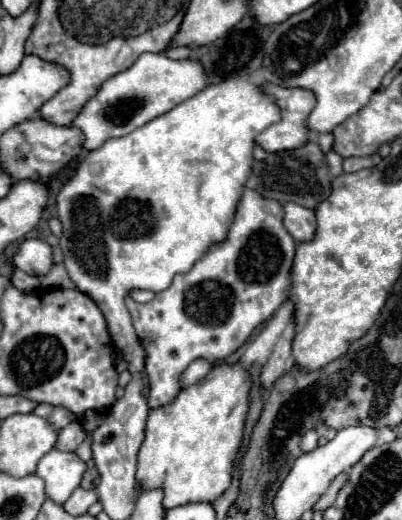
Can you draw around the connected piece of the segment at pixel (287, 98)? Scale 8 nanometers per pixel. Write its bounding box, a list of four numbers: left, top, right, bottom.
[256,85,316,151]

